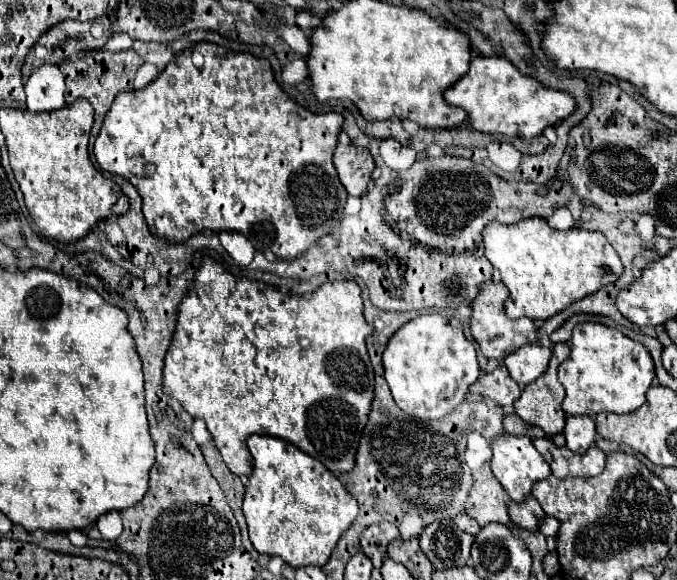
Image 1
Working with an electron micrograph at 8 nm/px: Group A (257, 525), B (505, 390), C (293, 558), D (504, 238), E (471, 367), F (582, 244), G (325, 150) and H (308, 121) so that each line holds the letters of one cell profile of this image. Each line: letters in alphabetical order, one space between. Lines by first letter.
A C
B
D F
E
G H

